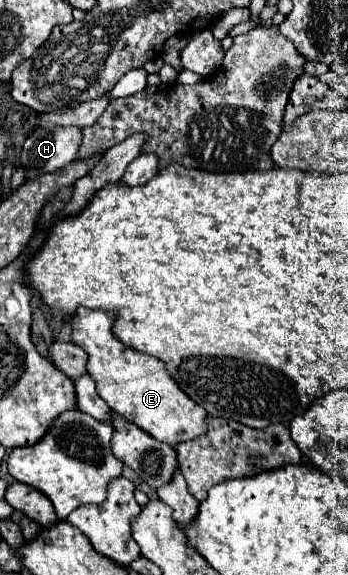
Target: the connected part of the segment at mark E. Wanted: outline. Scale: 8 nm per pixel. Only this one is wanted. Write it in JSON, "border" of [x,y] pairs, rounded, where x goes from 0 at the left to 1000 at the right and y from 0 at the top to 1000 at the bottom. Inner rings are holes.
{"border":[[[236,536],[201,557],[207,595],[230,598],[253,612],[253,650],[276,664],[282,689],[333,713],[351,727],[391,734],[397,744],[425,751],[454,769],[511,776],[598,751],[598,720],[563,706],[494,661],[471,633],[425,616],[356,605],[356,598],[322,581],[328,550],[293,539]]]}

